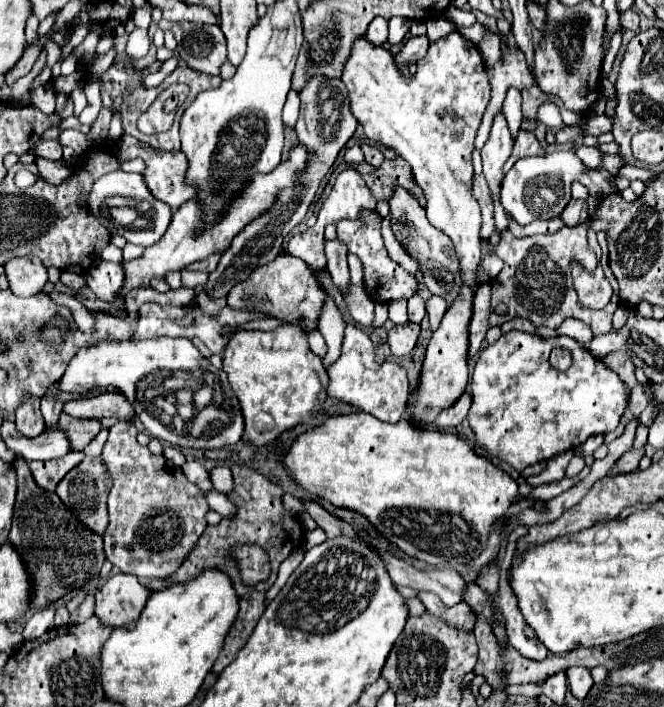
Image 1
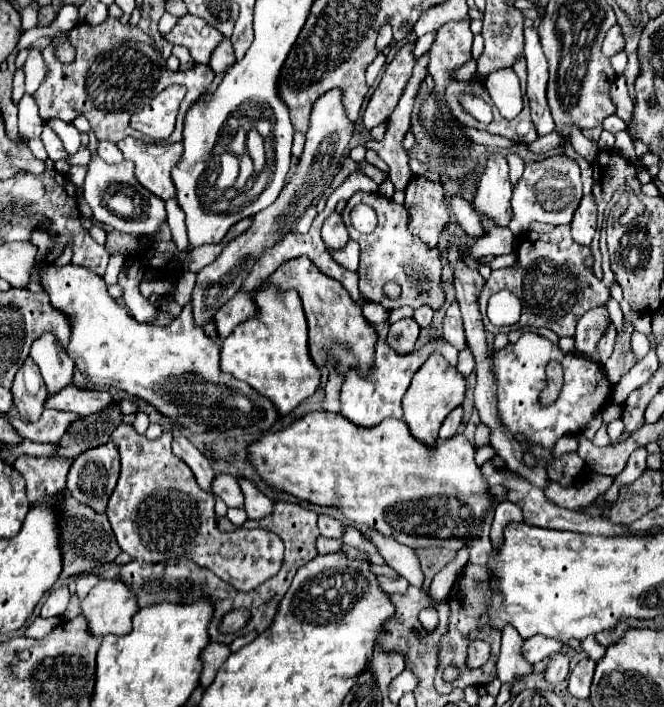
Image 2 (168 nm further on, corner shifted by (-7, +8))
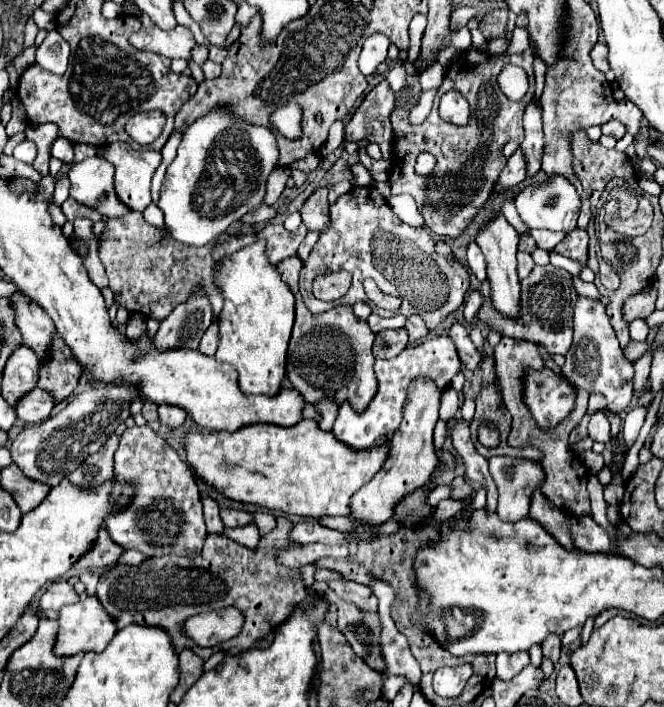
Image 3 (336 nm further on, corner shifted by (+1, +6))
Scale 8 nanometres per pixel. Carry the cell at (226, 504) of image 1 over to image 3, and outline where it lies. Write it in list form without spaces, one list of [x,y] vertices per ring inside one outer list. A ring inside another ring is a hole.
[[[253,523],[243,527],[225,527],[224,534],[234,541],[237,541],[250,549],[255,549],[259,542],[259,530]]]

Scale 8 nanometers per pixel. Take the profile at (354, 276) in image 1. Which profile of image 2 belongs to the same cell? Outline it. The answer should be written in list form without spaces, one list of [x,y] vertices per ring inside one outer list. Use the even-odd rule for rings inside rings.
[[[349,241],[349,245],[345,249],[341,249],[341,253],[331,253],[331,255],[345,269],[357,271],[357,267],[359,267],[359,255],[361,255],[357,241]]]

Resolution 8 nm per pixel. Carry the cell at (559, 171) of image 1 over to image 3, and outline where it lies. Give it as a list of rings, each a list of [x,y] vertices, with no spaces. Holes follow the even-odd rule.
[[[559,175],[557,179],[549,179],[537,187],[527,187],[515,199],[515,207],[519,211],[521,221],[529,229],[549,229],[549,231],[569,233],[577,225],[577,217],[579,217],[579,209],[581,209],[581,197],[577,195],[575,187],[565,183],[565,179],[561,179],[561,175]]]

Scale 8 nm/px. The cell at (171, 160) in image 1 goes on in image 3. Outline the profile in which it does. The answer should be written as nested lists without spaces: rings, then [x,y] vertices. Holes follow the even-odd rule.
[[[111,143],[109,147],[103,149],[103,159],[113,163],[115,167],[113,187],[115,187],[117,199],[123,205],[127,205],[131,211],[143,211],[151,203],[151,177],[161,163],[161,153],[159,151],[135,151],[127,143]]]

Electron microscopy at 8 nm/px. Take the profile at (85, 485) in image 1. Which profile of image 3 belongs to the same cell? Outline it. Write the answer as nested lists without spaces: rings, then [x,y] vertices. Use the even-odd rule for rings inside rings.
[[[117,435],[109,437],[101,447],[101,451],[85,459],[85,463],[81,463],[81,467],[77,467],[69,475],[69,481],[79,487],[97,487],[109,481],[113,477],[113,453],[117,445],[119,445],[119,437]]]

